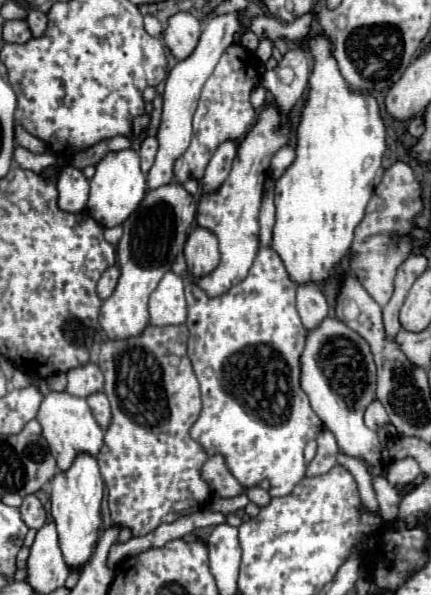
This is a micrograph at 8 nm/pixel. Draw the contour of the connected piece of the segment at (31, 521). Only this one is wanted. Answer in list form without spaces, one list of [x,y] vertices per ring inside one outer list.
[[[29,494],[29,496],[23,498],[21,516],[25,518],[25,524],[29,528],[35,528],[35,530],[39,530],[47,520],[47,512],[45,512],[43,504],[39,502],[39,498],[35,494]]]

